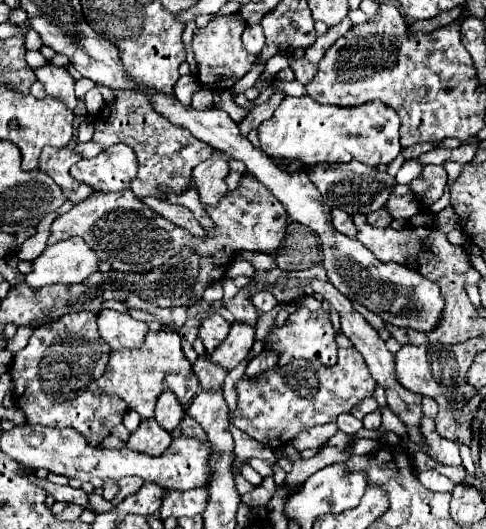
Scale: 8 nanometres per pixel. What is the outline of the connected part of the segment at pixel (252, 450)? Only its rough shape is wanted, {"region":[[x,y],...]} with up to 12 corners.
{"region":[[233,422],[229,430],[235,438],[234,476],[241,475],[245,462],[253,456],[275,460],[269,446],[259,446]]}

